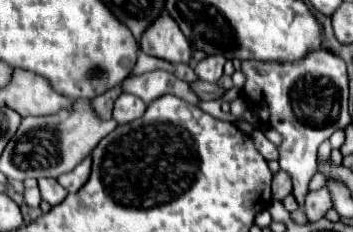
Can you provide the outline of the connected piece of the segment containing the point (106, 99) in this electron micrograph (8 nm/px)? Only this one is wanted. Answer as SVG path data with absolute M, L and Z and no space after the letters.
M117 85L117 87L113 87L111 91L95 97L95 99L91 101L91 107L93 107L93 111L99 115L99 119L103 119L103 121L111 119L111 115L113 115L113 103L115 103L115 99L117 99L119 95L121 95L121 87Z

